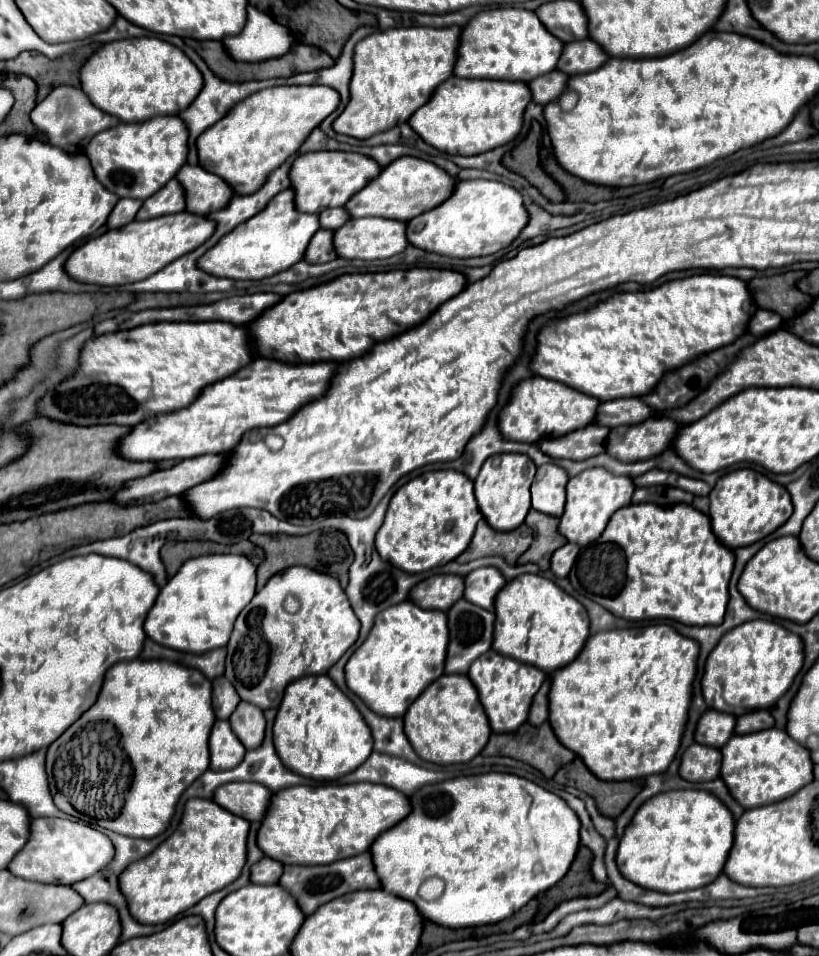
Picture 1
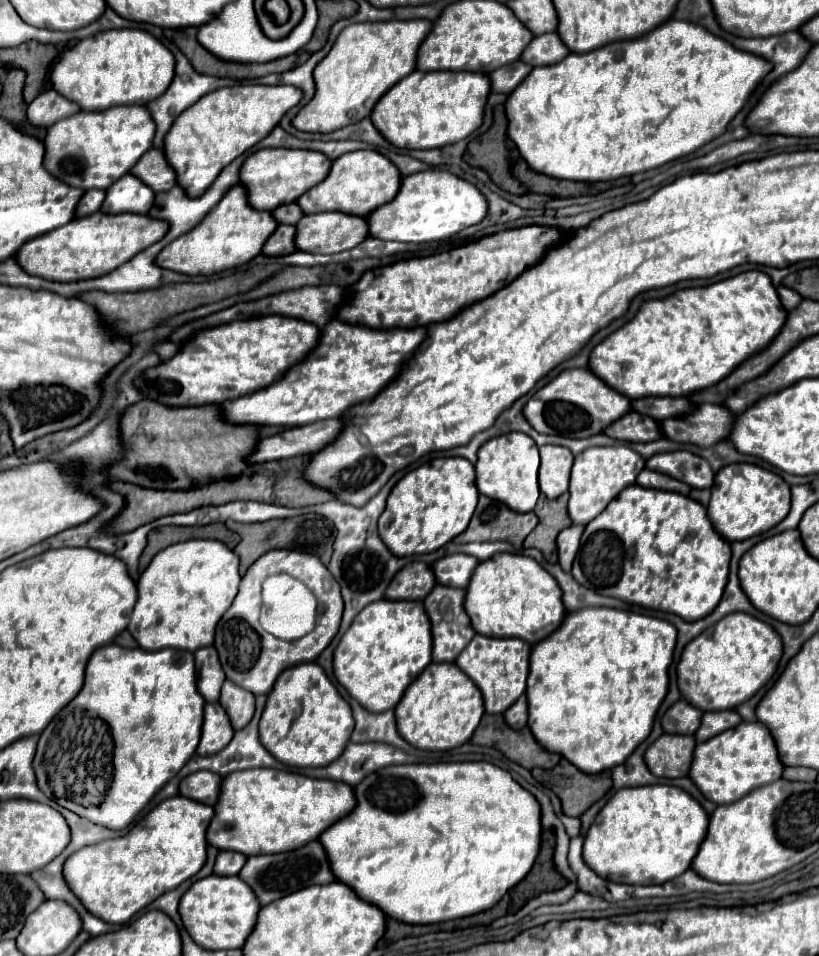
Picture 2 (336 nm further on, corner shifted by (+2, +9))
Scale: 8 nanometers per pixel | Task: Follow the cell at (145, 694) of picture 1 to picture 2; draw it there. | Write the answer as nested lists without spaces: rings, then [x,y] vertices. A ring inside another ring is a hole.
[[[117,644],[97,648],[87,664],[83,690],[41,732],[33,760],[37,784],[59,806],[105,824],[105,828],[123,830],[195,754],[201,738],[203,708],[205,700],[197,692],[193,654],[173,648],[157,652],[129,650]]]

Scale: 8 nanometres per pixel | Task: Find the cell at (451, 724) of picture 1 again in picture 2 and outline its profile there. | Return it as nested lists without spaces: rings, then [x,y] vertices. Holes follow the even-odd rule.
[[[429,664],[405,690],[405,696],[395,708],[397,730],[409,744],[421,750],[451,750],[463,746],[471,740],[481,716],[483,696],[457,664]]]

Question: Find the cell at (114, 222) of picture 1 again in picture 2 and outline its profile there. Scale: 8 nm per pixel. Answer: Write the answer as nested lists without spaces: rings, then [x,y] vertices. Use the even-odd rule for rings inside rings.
[[[85,192],[85,196],[81,198],[81,204],[77,206],[77,216],[91,216],[97,210],[101,210],[101,204],[105,200],[105,192]]]

